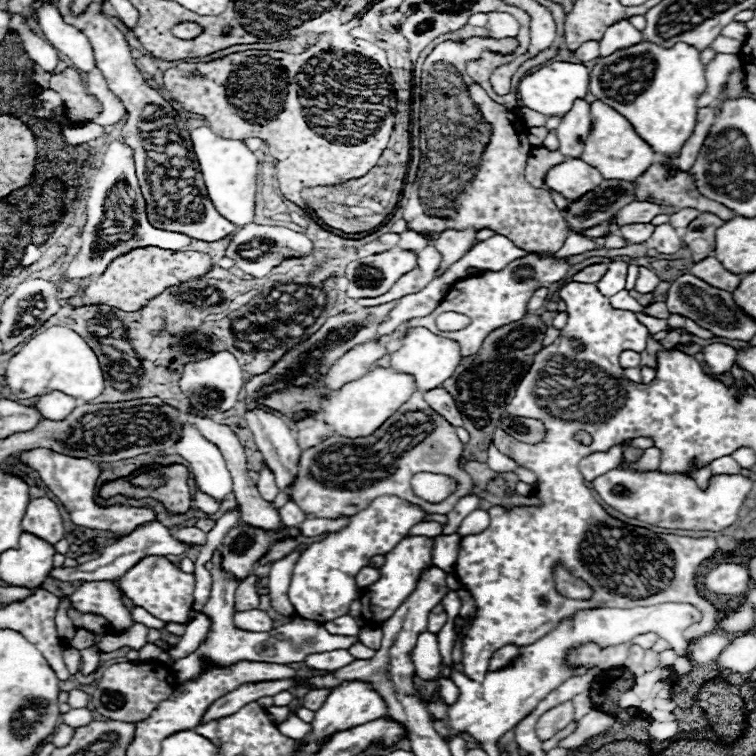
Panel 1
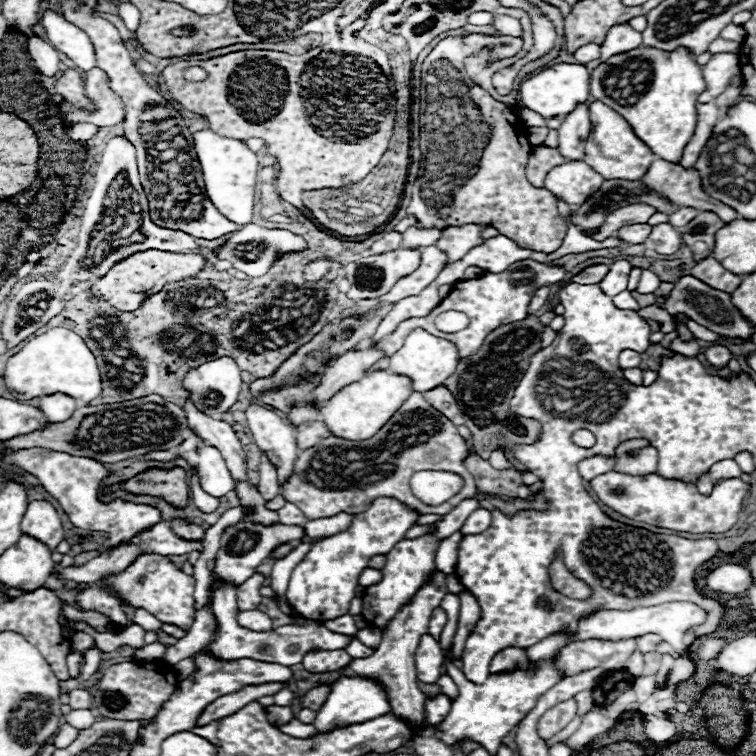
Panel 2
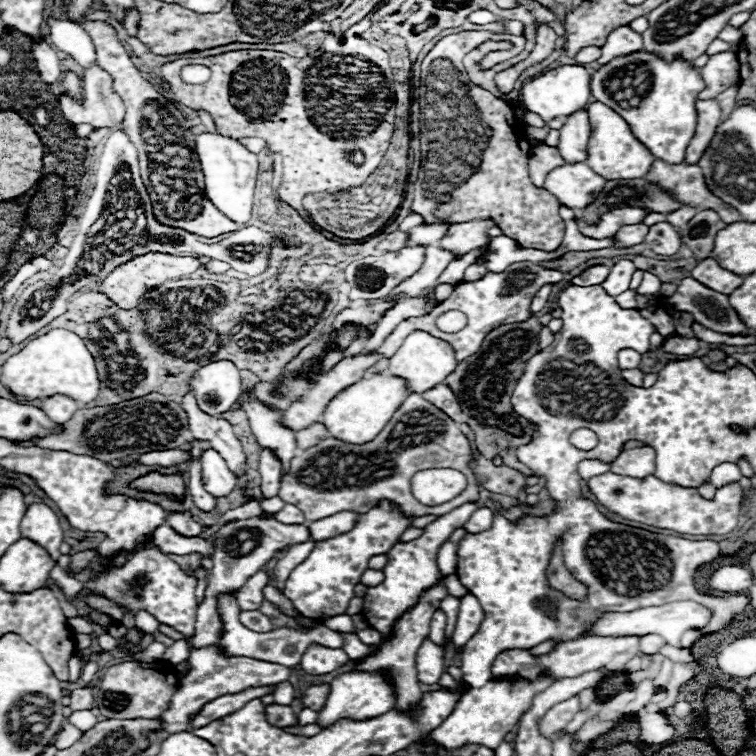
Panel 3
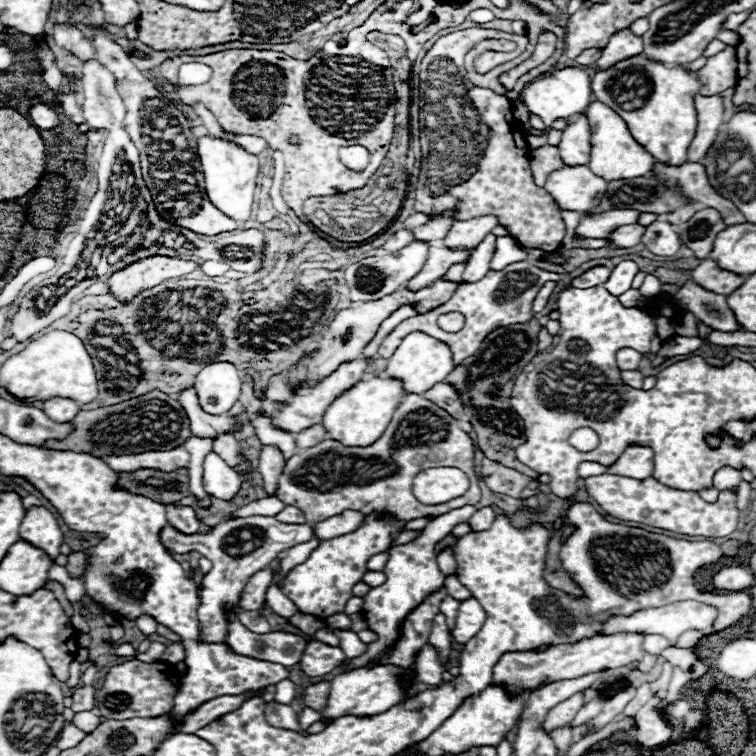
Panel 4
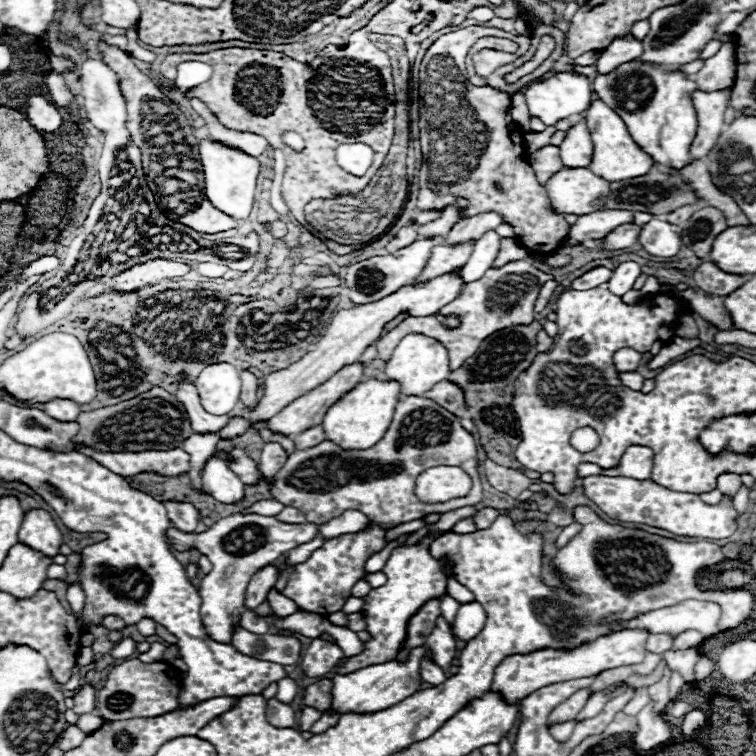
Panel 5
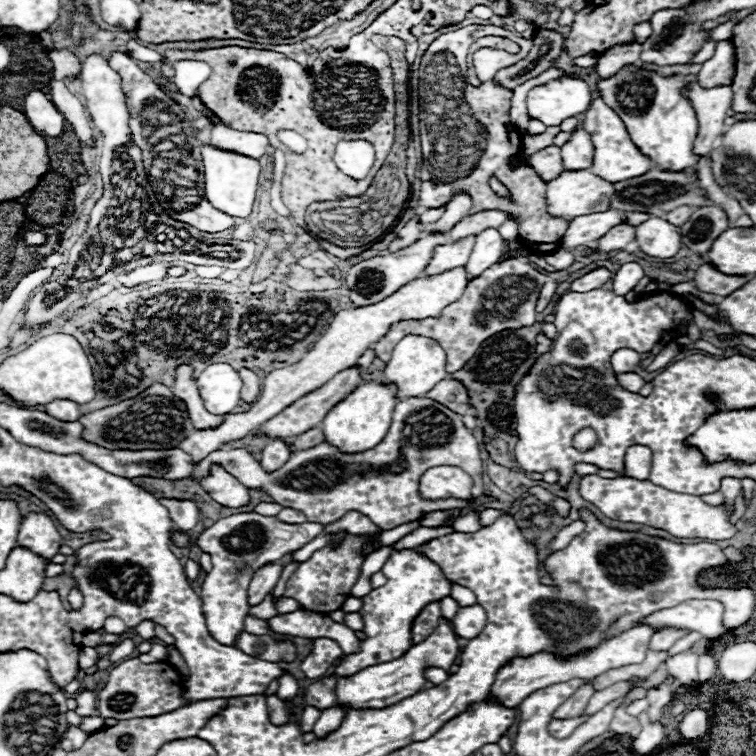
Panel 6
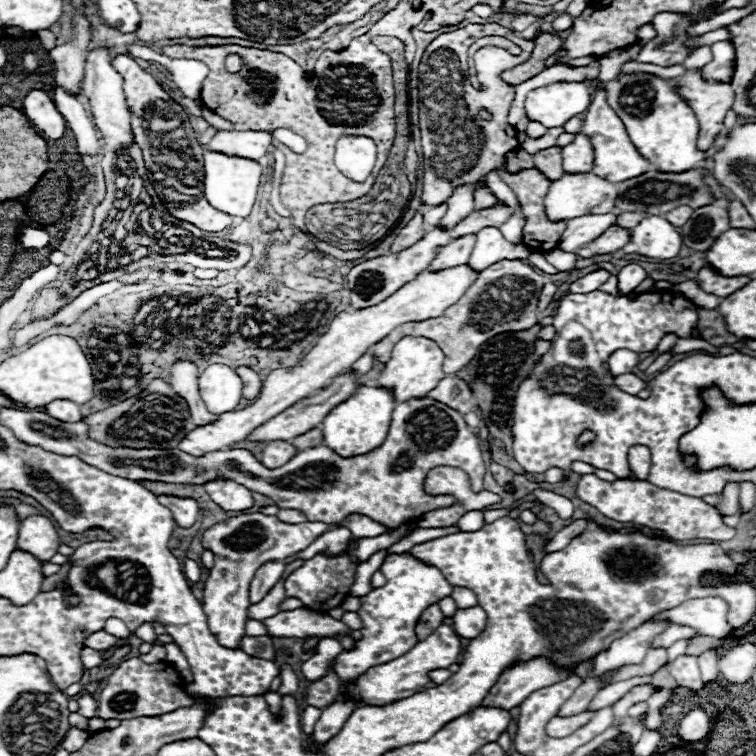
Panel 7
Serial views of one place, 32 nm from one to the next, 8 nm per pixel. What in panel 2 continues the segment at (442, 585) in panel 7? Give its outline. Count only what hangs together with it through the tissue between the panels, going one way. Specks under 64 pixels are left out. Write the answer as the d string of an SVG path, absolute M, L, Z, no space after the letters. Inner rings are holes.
M470 498L466 502L460 502L454 510L444 515L441 521L435 523L435 532L420 536L420 538L398 542L386 554L386 564L380 570L382 580L364 590L364 596L362 596L362 616L364 616L364 620L374 624L376 628L384 628L392 620L392 616L416 594L416 590L422 586L422 582L428 578L428 574L436 568L436 564L434 564L436 546L441 540L454 534L456 530L460 530L464 520L478 508L480 508L478 498Z

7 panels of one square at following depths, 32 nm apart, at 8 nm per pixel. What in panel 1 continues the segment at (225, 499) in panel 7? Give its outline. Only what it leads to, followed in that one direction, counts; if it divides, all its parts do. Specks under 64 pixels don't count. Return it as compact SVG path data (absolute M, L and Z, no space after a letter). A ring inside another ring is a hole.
M186 422L174 446L180 456L192 462L190 472L196 478L196 484L204 494L222 502L232 492L232 478L226 468L222 452L218 450L218 446L202 438L196 426Z

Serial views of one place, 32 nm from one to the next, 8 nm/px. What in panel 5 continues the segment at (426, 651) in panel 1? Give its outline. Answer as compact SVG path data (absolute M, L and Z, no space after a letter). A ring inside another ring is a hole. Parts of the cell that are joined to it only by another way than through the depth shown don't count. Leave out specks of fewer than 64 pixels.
M426 654L426 656L422 658L420 672L422 672L422 680L424 680L424 682L428 682L428 684L434 684L434 686L436 686L436 684L442 684L442 682L446 680L444 670L436 666L436 662L432 660L432 656L430 656L430 654Z

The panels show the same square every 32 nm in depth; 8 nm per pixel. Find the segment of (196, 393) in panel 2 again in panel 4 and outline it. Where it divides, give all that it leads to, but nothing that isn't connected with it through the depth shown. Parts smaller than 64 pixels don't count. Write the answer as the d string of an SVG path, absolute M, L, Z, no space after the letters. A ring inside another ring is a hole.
M212 362L196 374L192 386L198 394L202 410L210 414L226 414L234 402L238 402L242 378L234 364Z

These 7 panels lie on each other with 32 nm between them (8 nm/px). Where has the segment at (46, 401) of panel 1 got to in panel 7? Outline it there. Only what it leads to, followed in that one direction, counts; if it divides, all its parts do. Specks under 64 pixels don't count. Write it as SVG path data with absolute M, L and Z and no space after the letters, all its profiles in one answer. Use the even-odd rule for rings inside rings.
M54 400L54 402L46 404L44 410L46 410L46 414L50 414L52 418L58 418L62 422L78 422L78 420L82 420L80 406L76 402L70 402L70 400Z

